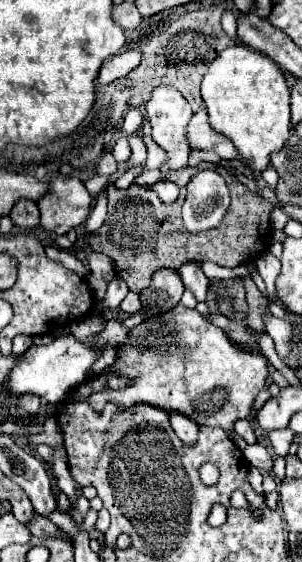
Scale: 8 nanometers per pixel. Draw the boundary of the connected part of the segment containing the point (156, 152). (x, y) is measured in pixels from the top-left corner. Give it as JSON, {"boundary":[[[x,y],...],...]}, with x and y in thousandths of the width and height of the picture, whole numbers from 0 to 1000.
{"boundary":[[[474,242],[474,249],[480,249],[480,256],[487,256],[487,267],[493,267],[493,274],[487,274],[487,292],[480,292],[480,302],[507,302],[507,299],[526,299],[546,285],[553,285],[553,270],[533,263],[533,260],[520,260],[507,249],[500,249],[500,242]]]}

